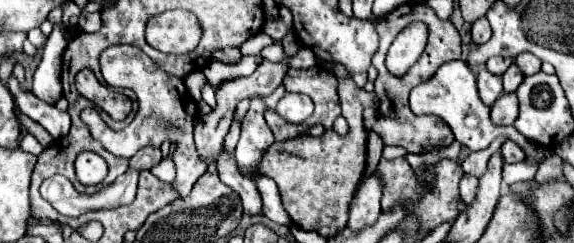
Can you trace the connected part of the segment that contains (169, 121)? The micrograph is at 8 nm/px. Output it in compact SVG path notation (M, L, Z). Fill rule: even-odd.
M133 45L107 47L101 53L99 67L101 67L101 75L107 85L133 89L137 93L137 97L141 97L141 107L139 107L135 119L127 125L127 131L111 131L103 123L103 119L99 117L99 113L95 109L87 109L85 111L87 115L81 113L81 119L89 125L91 135L95 139L99 139L109 153L113 153L117 157L127 157L127 159L133 157L139 147L145 147L145 145L161 147L161 143L175 139L177 151L173 153L173 161L177 167L177 177L175 177L173 187L181 193L181 197L189 195L195 181L207 171L207 164L198 156L195 143L193 143L193 121L197 115L197 107L195 107L195 101L191 99L191 95L187 95L187 87L185 87L183 79L167 75L143 51L139 51ZM191 107L193 107L193 115L191 115ZM165 125L173 127L173 135Z

